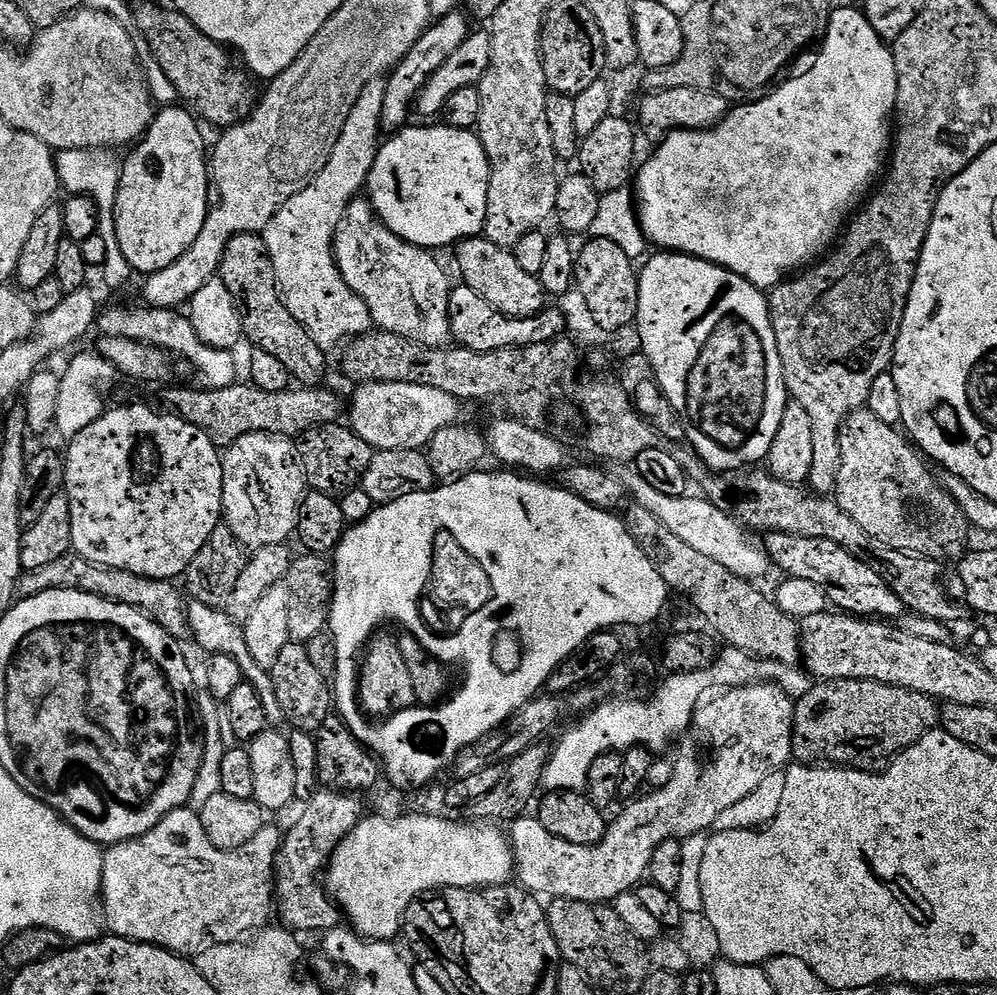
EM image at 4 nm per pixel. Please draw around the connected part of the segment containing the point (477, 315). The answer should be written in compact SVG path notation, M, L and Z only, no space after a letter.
M467 286L453 287L448 293L448 317L452 340L461 348L475 352L494 352L507 348L526 348L559 340L566 332L566 319L559 307L548 306L537 316L507 316L491 308L474 290Z

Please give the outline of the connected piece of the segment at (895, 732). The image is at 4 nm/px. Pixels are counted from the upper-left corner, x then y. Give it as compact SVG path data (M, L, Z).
M872 680L816 682L810 692L797 699L794 704L792 760L805 766L825 764L839 766L844 770L879 769L893 758L899 757L901 752L915 746L924 735L937 727L936 708L938 708L937 701L926 694L916 693L915 696L904 696L904 688L895 688L889 684L875 684Z

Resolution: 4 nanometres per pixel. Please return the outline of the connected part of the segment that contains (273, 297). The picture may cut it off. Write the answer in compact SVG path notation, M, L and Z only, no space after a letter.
M225 250L218 277L242 309L243 339L249 340L253 349L266 351L278 358L293 381L304 386L323 385L325 349L314 342L312 335L284 305L276 286L276 277L272 275L271 264L259 263L254 258L250 260L250 256L246 258L244 250Z

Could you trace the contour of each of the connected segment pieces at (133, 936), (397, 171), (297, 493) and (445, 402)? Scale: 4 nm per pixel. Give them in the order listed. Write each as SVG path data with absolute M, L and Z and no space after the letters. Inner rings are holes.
M183 806L174 808L165 816L159 817L152 829L146 834L142 834L133 840L123 840L120 844L111 845L103 853L104 861L102 862L99 892L99 899L102 901L102 920L105 925L108 923L107 931L113 936L122 936L126 940L136 940L139 944L152 944L157 948L165 948L167 952L175 952L178 956L196 958L199 957L201 952L210 951L212 948L222 949L225 946L237 943L241 938L249 935L247 932L251 928L263 929L266 924L264 915L267 914L268 908L270 912L274 904L273 884L275 883L276 857L279 855L280 844L272 844L272 832L277 829L277 825L268 824L262 830L258 830L258 834L254 838L250 838L250 842L246 842L246 846L241 847L244 852L244 860L240 860L240 856L231 856L230 853L214 847L210 838L206 838L199 815L192 808Z
M439 126L440 128L412 128L405 127L403 130L397 131L388 141L385 139L379 145L376 161L368 175L368 183L366 185L366 199L372 205L373 212L376 213L378 219L394 233L398 238L402 238L407 244L413 244L419 248L429 250L437 250L436 248L444 248L447 244L451 246L459 245L461 240L471 240L479 237L484 231L484 223L486 222L486 210L488 209L488 159L484 153L484 148L480 144L480 137L475 131L466 128L449 128L447 126Z
M259 432L238 438L223 453L222 520L232 531L231 539L245 549L270 547L293 539L306 481L301 465L292 457L292 444L283 436Z
M366 383L359 385L350 406L350 424L359 441L377 451L425 449L433 436L459 421L461 403L455 396L414 383Z

